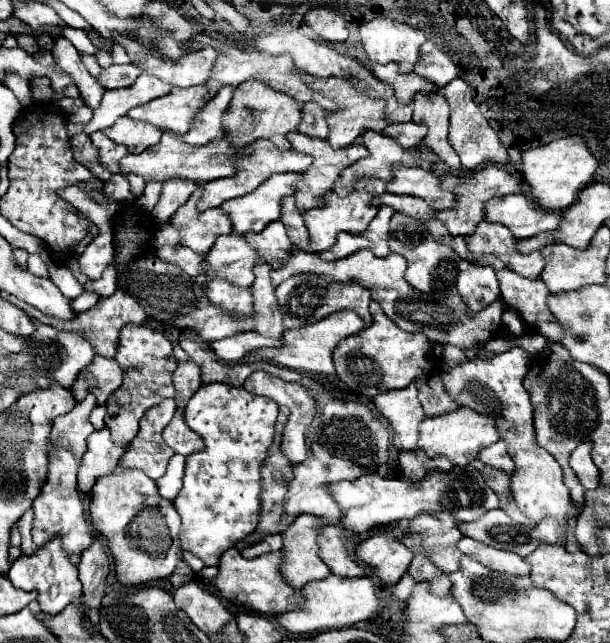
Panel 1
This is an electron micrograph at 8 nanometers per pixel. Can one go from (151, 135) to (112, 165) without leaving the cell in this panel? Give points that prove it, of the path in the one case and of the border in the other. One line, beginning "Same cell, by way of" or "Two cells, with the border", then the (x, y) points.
Two cells, with the border (103, 131), (103, 134), (105, 134), (107, 138), (113, 139), (113, 142), (125, 146), (125, 148), (129, 149), (130, 153)

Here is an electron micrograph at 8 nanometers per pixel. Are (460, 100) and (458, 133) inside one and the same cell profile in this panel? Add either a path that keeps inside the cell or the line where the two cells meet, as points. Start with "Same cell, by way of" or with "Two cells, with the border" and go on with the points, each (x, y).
Same cell, by way of (458, 117)

